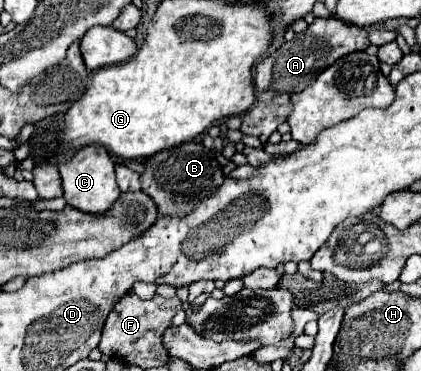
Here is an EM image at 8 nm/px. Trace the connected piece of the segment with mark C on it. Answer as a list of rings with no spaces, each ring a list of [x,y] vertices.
[[[83,147],[75,153],[73,159],[59,167],[59,173],[63,179],[63,199],[69,207],[79,209],[83,213],[103,215],[113,207],[113,203],[121,195],[115,181],[115,163],[103,147]]]

